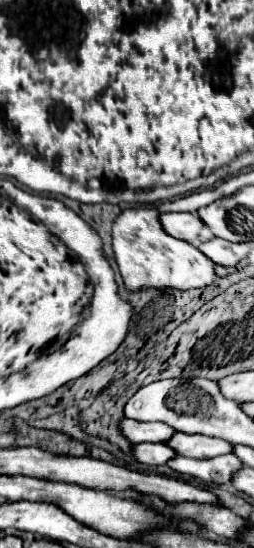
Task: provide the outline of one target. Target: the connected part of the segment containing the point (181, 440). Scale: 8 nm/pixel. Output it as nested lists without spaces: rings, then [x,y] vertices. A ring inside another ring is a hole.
[[[175,432],[167,442],[163,442],[175,454],[179,456],[191,456],[191,458],[213,458],[219,454],[229,454],[231,444],[219,438],[211,438],[205,434],[183,434]]]

